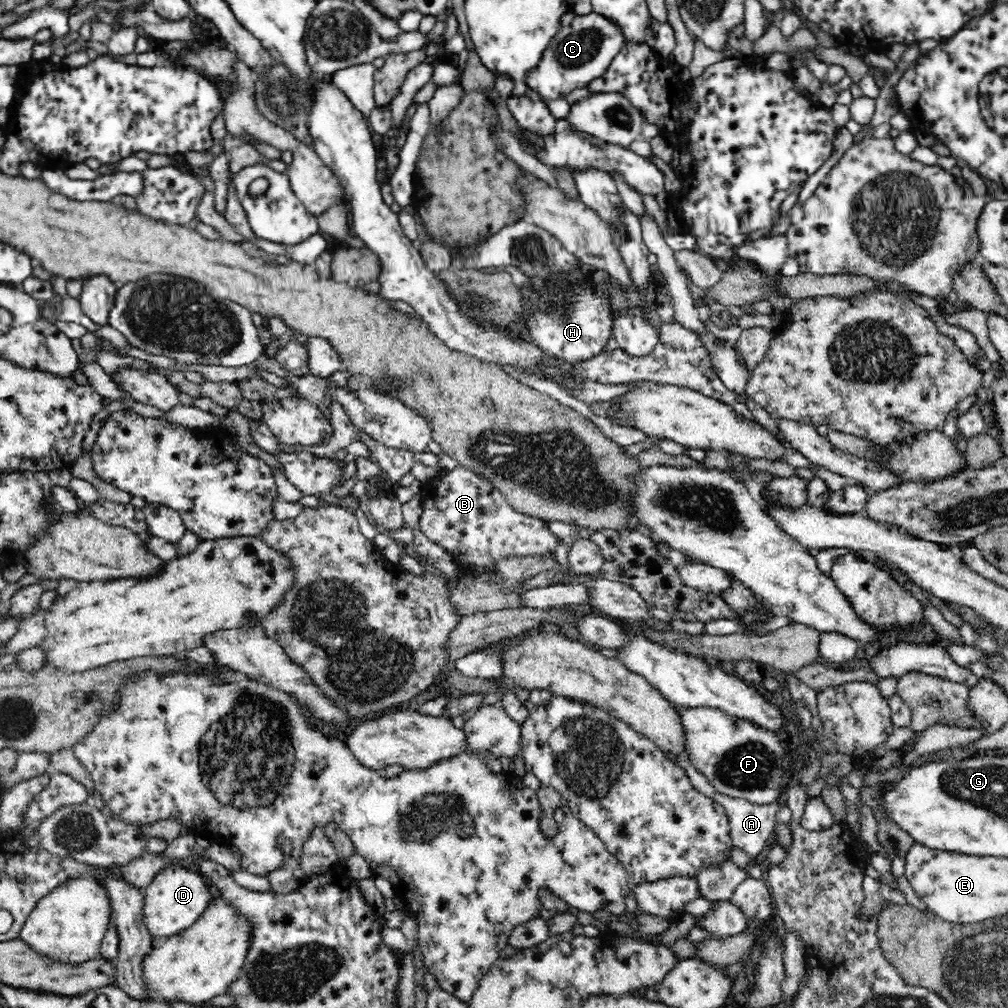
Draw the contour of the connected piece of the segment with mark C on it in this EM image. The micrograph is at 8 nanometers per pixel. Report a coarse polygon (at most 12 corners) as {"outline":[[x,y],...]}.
{"outline":[[594,11],[552,39],[526,84],[548,98],[606,70],[626,27]]}

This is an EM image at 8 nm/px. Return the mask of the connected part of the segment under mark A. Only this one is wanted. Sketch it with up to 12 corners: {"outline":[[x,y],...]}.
{"outline":[[667,751],[702,794],[723,804],[736,848],[754,858],[768,846],[788,797],[766,804],[710,788],[684,751]]}

